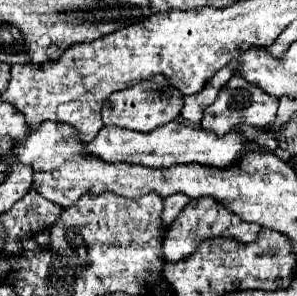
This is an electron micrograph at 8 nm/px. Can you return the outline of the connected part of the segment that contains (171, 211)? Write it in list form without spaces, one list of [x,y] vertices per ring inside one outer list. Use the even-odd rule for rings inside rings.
[[[171,195],[171,199],[165,199],[163,203],[163,225],[169,227],[173,223],[173,219],[179,215],[179,211],[185,207],[185,203],[189,203],[187,195]]]

